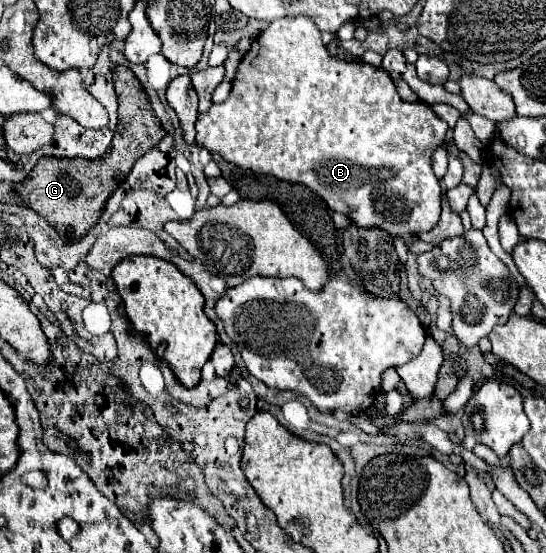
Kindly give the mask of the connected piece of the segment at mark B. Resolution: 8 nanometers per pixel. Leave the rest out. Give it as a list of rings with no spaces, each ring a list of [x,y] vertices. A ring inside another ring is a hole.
[[[307,16],[275,20],[253,40],[251,50],[241,60],[231,82],[229,98],[199,114],[195,142],[243,170],[305,184],[321,196],[333,212],[345,214],[359,228],[381,228],[403,240],[409,238],[409,234],[427,232],[439,222],[443,196],[431,168],[431,156],[445,140],[449,128],[447,122],[435,116],[429,104],[441,102],[445,88],[419,80],[413,64],[409,64],[399,50],[385,54],[383,68],[331,58],[321,40],[321,32]],[[391,78],[403,78],[411,90],[419,94],[419,102],[411,104],[401,100]]]

